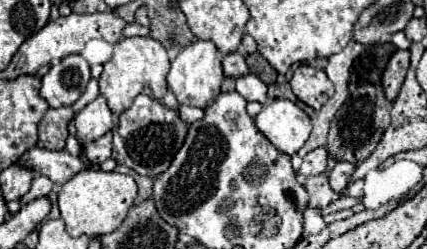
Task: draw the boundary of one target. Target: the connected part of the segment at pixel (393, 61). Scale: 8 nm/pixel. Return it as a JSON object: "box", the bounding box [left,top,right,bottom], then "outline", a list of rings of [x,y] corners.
{"box":[381,51,409,101],"outline":[[[409,51],[393,53],[393,57],[389,59],[389,63],[383,71],[383,77],[381,77],[381,85],[383,85],[385,97],[389,101],[393,101],[399,95],[399,89],[403,85],[407,69],[409,69]]]}

